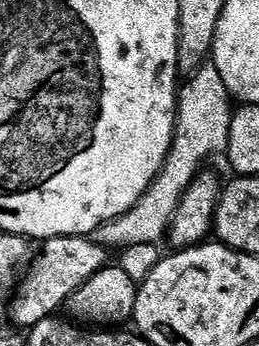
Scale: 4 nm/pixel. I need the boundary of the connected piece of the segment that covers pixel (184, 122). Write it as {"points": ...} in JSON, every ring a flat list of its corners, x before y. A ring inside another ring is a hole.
{"points":[[203,66,181,85,178,93,178,115,174,117,174,141,170,147,168,158,160,170,160,174,152,182,149,190,143,194,123,216,118,216,106,224,101,224,91,232,89,240,96,246,107,250,123,250,144,243,159,243,162,236,170,231,170,223,192,182,207,167,206,164,214,155,225,153,230,137,232,97,228,86,224,86,224,78,220,78,220,70,212,66]]}

